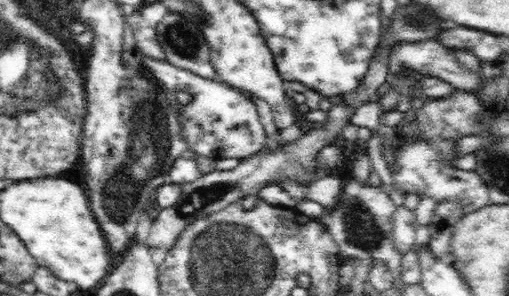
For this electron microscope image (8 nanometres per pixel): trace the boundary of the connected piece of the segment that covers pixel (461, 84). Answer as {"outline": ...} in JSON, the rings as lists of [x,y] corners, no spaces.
{"outline":[[[432,40],[397,43],[390,48],[389,73],[400,74],[402,69],[418,71],[425,77],[437,77],[454,86],[454,89],[478,90],[482,78],[464,70],[454,58],[454,51]]]}

